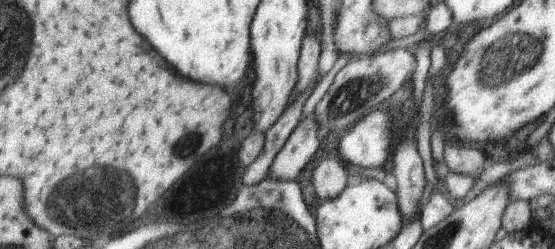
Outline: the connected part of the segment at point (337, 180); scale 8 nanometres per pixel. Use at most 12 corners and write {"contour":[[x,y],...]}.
{"contour":[[338,158],[314,165],[311,180],[324,202],[347,187],[348,172]]}

